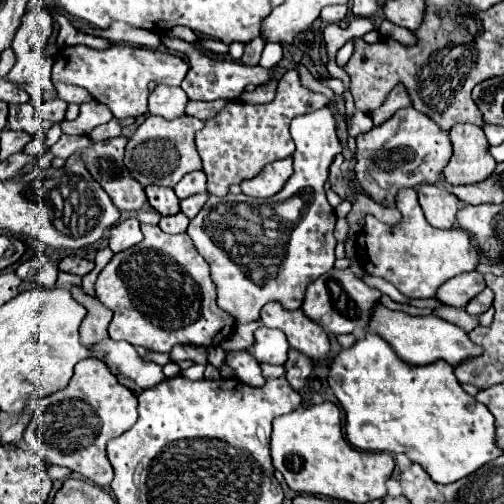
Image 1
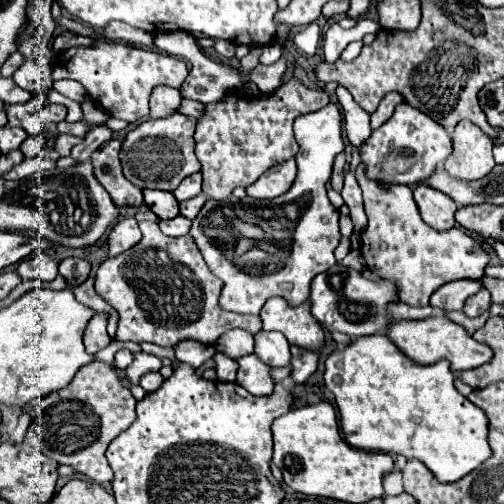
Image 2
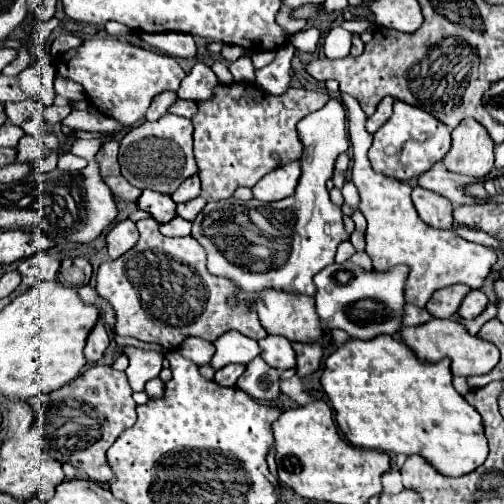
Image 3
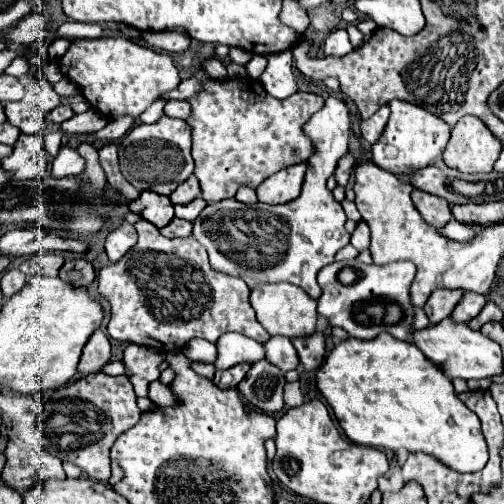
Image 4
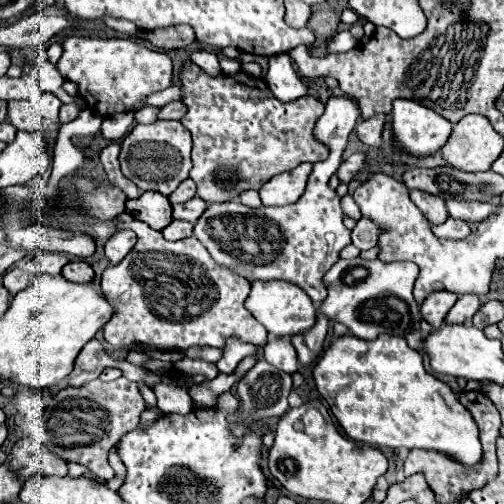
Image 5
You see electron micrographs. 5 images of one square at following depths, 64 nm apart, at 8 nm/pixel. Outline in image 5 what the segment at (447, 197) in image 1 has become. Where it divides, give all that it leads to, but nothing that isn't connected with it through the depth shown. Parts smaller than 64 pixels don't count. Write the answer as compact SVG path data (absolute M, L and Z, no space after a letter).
M410 190L410 200L420 208L420 212L428 218L430 224L442 224L448 218L444 198L438 198L422 190Z

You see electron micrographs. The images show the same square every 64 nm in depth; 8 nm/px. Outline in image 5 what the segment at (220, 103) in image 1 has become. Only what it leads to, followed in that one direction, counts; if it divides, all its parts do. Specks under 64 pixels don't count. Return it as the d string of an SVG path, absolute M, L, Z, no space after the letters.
M178 100L178 102L170 102L170 104L166 104L164 108L160 108L158 118L160 118L160 120L180 120L180 116L184 116L184 112L186 112L186 108L184 108L184 104L180 104L180 100Z

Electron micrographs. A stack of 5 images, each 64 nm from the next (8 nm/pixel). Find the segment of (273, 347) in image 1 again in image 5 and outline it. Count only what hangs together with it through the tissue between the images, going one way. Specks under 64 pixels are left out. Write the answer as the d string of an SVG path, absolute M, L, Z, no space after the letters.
M270 338L268 344L264 346L264 358L268 364L276 366L282 372L294 374L298 370L298 356L296 350L290 342L282 338Z

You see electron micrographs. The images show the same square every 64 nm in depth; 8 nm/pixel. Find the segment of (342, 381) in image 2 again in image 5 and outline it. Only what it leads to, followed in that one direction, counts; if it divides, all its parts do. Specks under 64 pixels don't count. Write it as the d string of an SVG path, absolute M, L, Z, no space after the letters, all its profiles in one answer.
M352 334L336 338L324 354L314 364L314 380L318 392L330 404L332 414L336 416L342 430L356 442L368 442L390 448L432 448L454 456L466 466L474 466L480 462L482 446L478 440L478 428L466 408L458 402L456 394L438 378L426 374L422 366L422 356L412 350L404 338L396 338L392 334L380 334L376 340L366 342Z

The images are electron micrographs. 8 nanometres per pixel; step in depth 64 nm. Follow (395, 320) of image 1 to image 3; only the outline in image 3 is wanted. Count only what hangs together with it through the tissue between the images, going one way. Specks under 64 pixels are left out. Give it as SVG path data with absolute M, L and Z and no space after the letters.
M444 318L444 320L430 320L422 326L414 326L414 328L402 328L400 332L400 340L404 344L408 344L416 356L428 360L428 362L440 362L442 358L448 358L452 364L450 364L450 370L454 376L480 376L480 374L488 374L498 362L500 362L500 350L478 338L478 336L472 336L460 322L452 320L452 318Z

